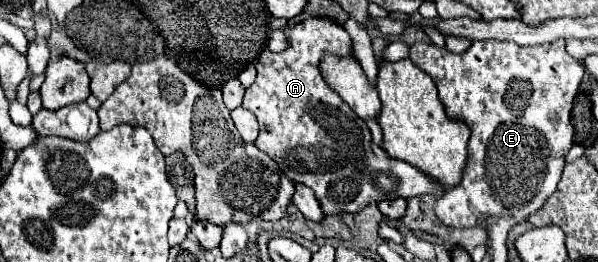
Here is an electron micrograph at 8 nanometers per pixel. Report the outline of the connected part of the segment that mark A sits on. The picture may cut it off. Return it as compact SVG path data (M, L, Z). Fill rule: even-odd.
M311 17L293 27L285 27L289 49L283 53L263 50L254 60L257 79L247 87L243 107L253 111L259 121L259 137L255 147L265 151L279 169L293 181L313 189L323 213L359 213L369 203L385 199L409 199L419 193L443 195L445 189L433 179L417 171L405 161L383 155L373 149L371 133L363 119L359 119L349 105L327 89L319 77L319 57L323 53L353 53L353 43L347 31L331 19Z

